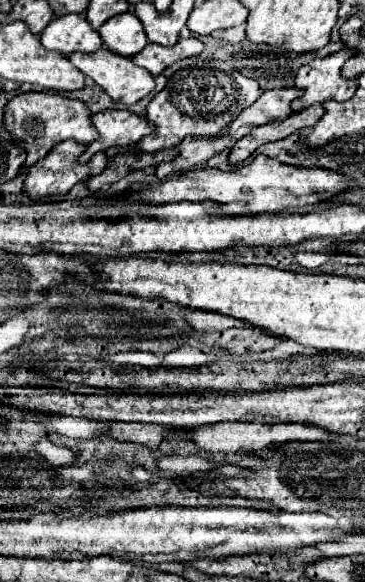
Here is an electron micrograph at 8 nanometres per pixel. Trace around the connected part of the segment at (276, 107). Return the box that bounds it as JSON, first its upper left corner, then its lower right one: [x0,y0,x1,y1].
[229,88,299,130]

